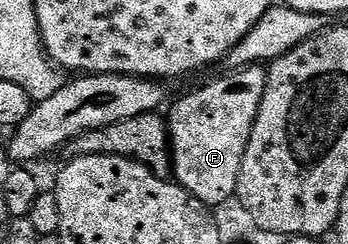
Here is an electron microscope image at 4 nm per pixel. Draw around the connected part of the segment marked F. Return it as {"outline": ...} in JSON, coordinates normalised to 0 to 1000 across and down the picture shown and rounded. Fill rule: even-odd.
{"outline":[[[721,266],[716,275],[698,279],[693,291],[661,291],[652,316],[638,316],[629,332],[615,332],[606,348],[592,348],[583,365],[569,365],[560,381],[546,381],[511,434],[503,439],[500,463],[511,480],[500,480],[491,496],[483,496],[483,594],[494,615],[500,611],[500,709],[506,721],[509,754],[520,758],[523,770],[543,783],[549,799],[566,824],[578,824],[583,840],[595,848],[629,848],[647,836],[649,824],[670,811],[681,783],[681,734],[693,717],[693,676],[707,652],[707,619],[721,602],[727,566],[727,504],[736,496],[736,471],[741,443],[747,439],[753,377],[761,365],[761,332],[753,324],[756,299],[767,287],[759,283],[750,299],[741,291],[753,279],[753,266]]]}

